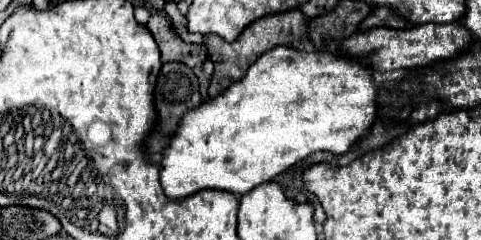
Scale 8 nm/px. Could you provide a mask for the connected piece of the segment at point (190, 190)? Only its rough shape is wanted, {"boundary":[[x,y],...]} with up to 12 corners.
{"boundary":[[276,47],[182,117],[170,199],[244,195],[376,119],[372,71]]}

